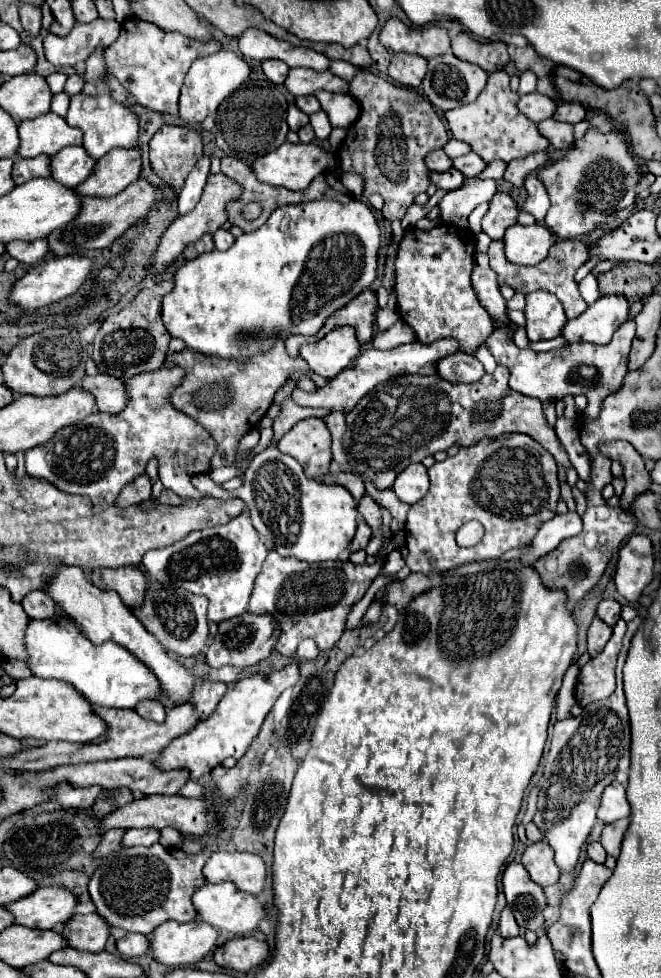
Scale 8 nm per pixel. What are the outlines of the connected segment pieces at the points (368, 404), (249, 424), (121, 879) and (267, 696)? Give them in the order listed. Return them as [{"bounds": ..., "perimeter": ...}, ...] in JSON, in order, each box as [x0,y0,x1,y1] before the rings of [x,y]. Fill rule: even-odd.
[{"bounds":[343,366,571,488],"perimeter":[[[497,366],[493,374],[485,374],[473,384],[451,384],[441,376],[399,376],[377,384],[349,414],[343,446],[349,460],[361,474],[369,476],[377,488],[393,486],[397,474],[425,456],[451,446],[471,446],[485,438],[497,438],[507,432],[521,432],[537,440],[559,466],[571,468],[569,456],[547,424],[543,404],[531,400],[507,384],[507,368]]]},{"bounds":[165,338,309,468],"perimeter":[[[275,338],[271,350],[261,352],[261,354],[253,356],[253,358],[249,358],[245,362],[208,357],[185,348],[179,354],[169,354],[165,364],[177,364],[177,366],[181,366],[185,370],[183,382],[171,394],[171,404],[177,410],[191,416],[203,428],[207,428],[211,432],[211,436],[215,438],[217,452],[215,452],[215,456],[211,460],[213,468],[233,464],[239,440],[247,432],[257,428],[259,420],[267,414],[267,410],[269,410],[269,406],[273,402],[273,394],[281,386],[285,386],[289,374],[293,370],[309,370],[301,356],[291,358],[285,352],[285,344],[283,344],[281,338]],[[253,364],[257,368],[255,372],[253,372]]]},{"bounds":[89,842,207,956],"perimeter":[[[159,842],[149,848],[135,846],[135,848],[113,850],[107,858],[101,860],[101,864],[91,876],[89,894],[91,894],[91,902],[97,908],[97,914],[107,924],[123,928],[125,932],[137,932],[137,934],[125,934],[115,942],[117,950],[123,956],[145,954],[147,936],[159,924],[167,920],[175,920],[175,922],[195,920],[197,912],[191,904],[191,896],[205,882],[205,876],[201,872],[205,862],[207,856],[203,852],[191,856],[177,848],[165,848]]]},{"bounds":[153,662,299,780],"perimeter":[[[291,662],[289,666],[285,666],[279,672],[275,670],[269,674],[257,674],[257,676],[239,680],[233,688],[227,690],[227,694],[221,698],[221,702],[217,704],[217,708],[213,710],[213,714],[207,720],[201,720],[191,732],[175,738],[159,754],[159,758],[153,764],[163,772],[175,770],[175,768],[185,768],[185,770],[189,770],[189,778],[197,780],[197,778],[209,774],[211,768],[221,764],[227,756],[233,756],[239,760],[251,746],[253,738],[259,734],[259,728],[261,728],[265,716],[269,714],[273,702],[279,698],[279,694],[285,688],[295,686],[297,680],[299,680],[299,666],[295,662]]]}]

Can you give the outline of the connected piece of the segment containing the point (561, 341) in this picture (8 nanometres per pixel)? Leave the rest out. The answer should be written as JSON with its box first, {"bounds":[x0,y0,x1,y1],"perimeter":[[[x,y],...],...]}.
{"bounds":[530,336,567,352],"perimeter":[[[562,336],[549,341],[530,342],[530,348],[535,352],[547,352],[555,348],[567,345],[567,341]]]}

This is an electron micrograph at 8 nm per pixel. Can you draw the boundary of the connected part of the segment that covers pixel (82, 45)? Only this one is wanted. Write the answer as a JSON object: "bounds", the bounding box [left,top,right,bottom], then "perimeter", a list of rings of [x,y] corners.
{"bounds":[43,18,119,68],"perimeter":[[[97,18],[91,24],[75,24],[75,28],[67,36],[43,36],[43,50],[47,62],[57,68],[75,66],[77,62],[87,60],[87,56],[97,48],[111,46],[119,36],[117,20],[101,20]]]}

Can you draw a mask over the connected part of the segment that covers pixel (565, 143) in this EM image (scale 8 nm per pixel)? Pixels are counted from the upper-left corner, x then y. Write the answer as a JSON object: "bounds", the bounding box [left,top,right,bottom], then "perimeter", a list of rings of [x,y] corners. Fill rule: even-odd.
{"bounds":[537,118,573,148],"perimeter":[[[553,118],[543,120],[537,124],[539,134],[545,136],[555,148],[569,148],[573,144],[573,126],[571,124],[561,124]]]}

